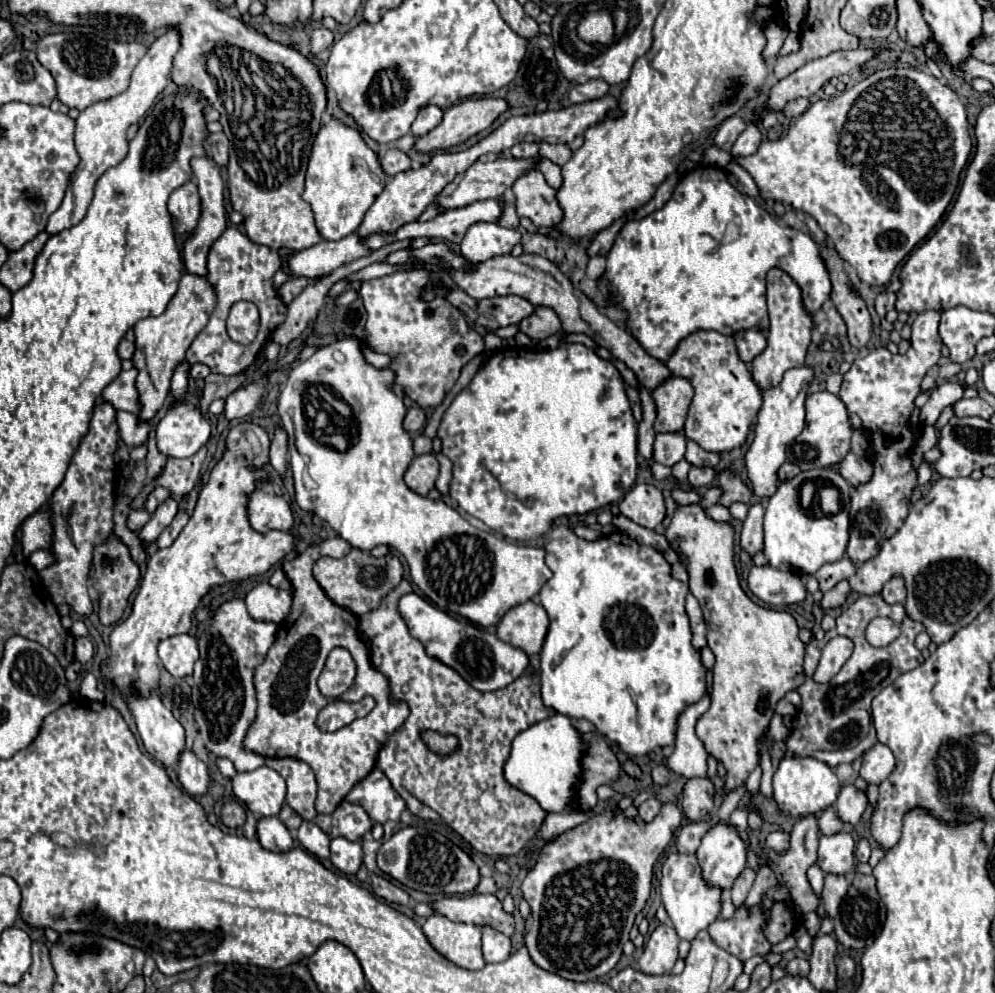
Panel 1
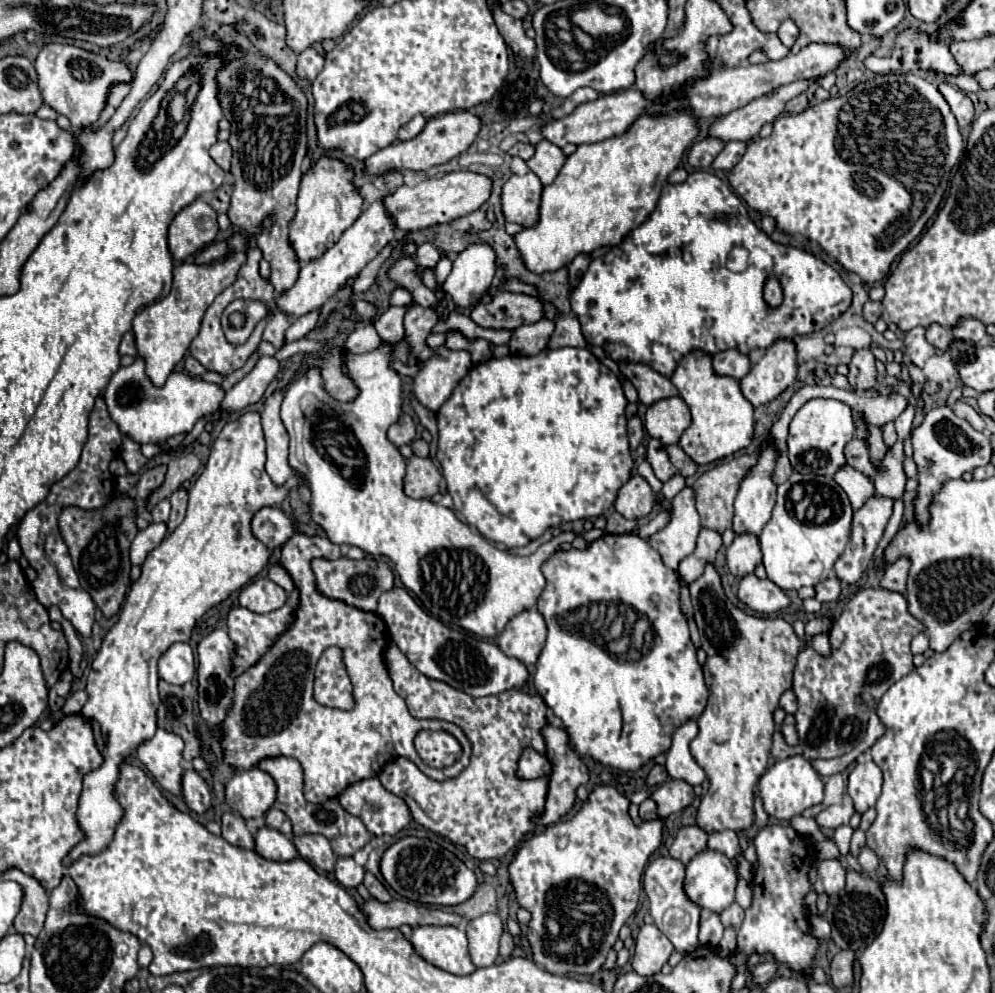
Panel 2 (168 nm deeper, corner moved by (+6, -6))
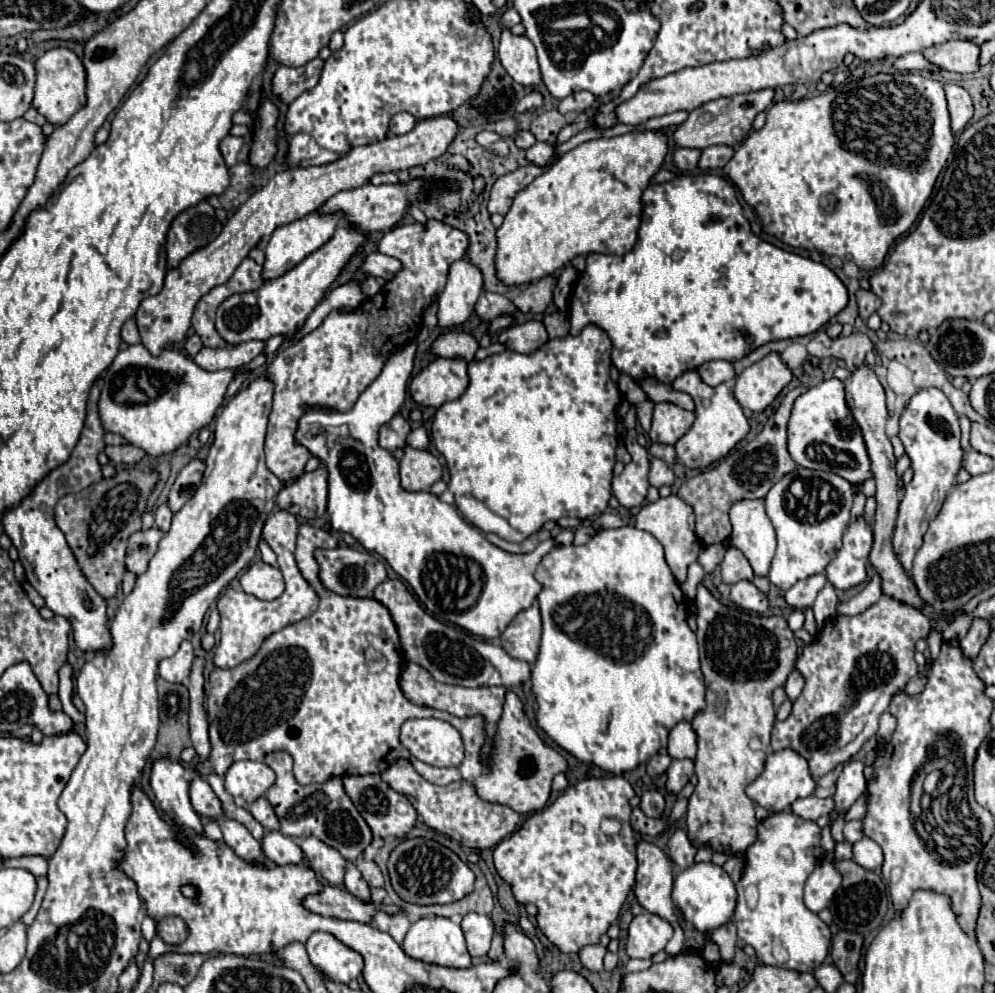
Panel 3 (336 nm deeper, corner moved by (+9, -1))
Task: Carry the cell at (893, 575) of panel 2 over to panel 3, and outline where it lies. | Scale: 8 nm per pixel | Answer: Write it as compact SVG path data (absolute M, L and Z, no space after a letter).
M922 389L910 397L908 407L900 415L900 441L908 457L912 459L914 477L904 487L904 497L900 501L892 543L894 543L896 559L902 563L904 571L908 573L912 569L912 559L922 545L922 537L930 521L938 515L944 497L952 489L956 473L960 471L964 461L958 415L940 389Z

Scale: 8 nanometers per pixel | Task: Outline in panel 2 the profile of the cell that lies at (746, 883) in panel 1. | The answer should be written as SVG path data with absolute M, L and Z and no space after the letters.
M733 902L727 910L723 910L723 914L721 914L721 924L723 924L725 928L731 926L731 928L739 930L741 922L743 922L743 908L741 908L737 902Z

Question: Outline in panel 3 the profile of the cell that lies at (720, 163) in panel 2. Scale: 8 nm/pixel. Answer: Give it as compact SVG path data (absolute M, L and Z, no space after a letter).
M728 145L708 147L708 149L702 151L698 165L700 165L700 169L720 169L732 159L732 153L734 153L734 149L728 147Z

